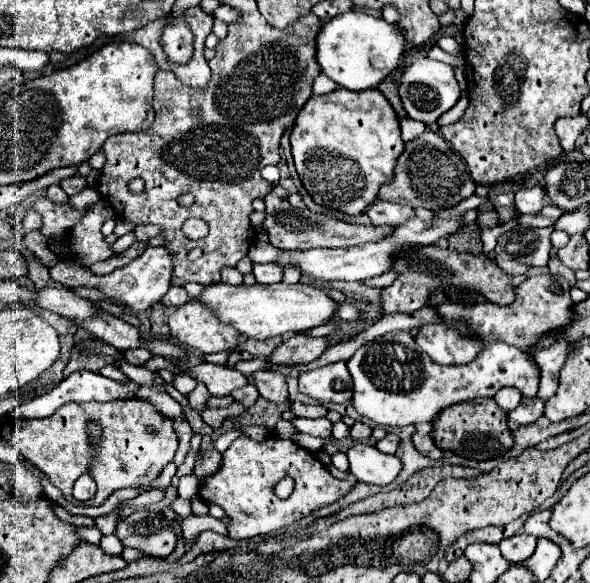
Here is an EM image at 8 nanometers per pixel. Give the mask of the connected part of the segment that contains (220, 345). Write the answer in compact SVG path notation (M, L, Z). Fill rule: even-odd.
M195 301L177 307L169 317L169 331L173 341L201 353L231 351L239 343L239 331L235 331L235 327L219 323L207 307Z

